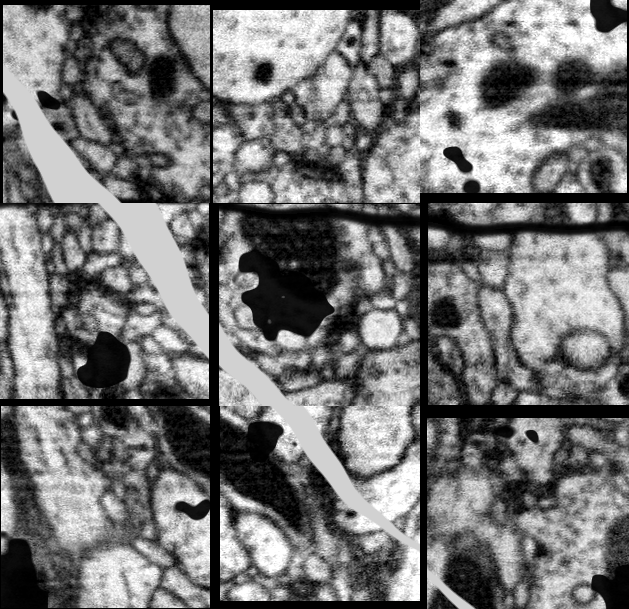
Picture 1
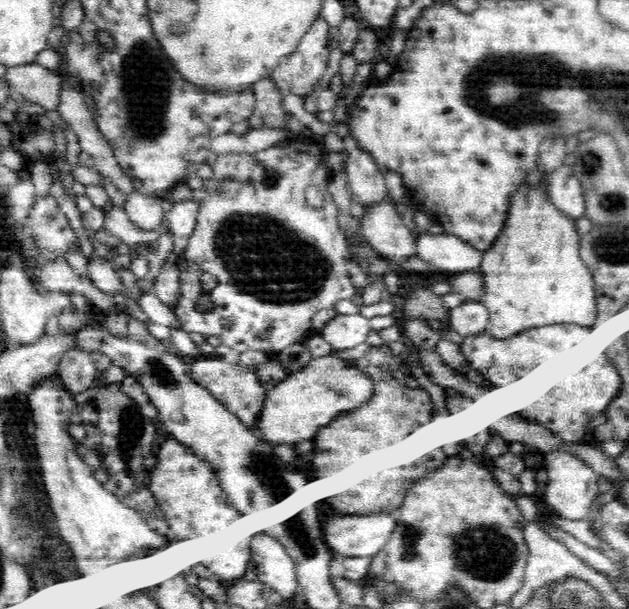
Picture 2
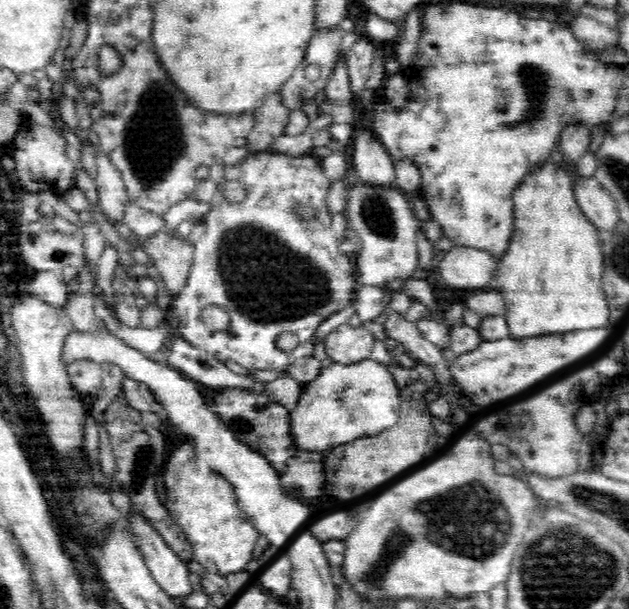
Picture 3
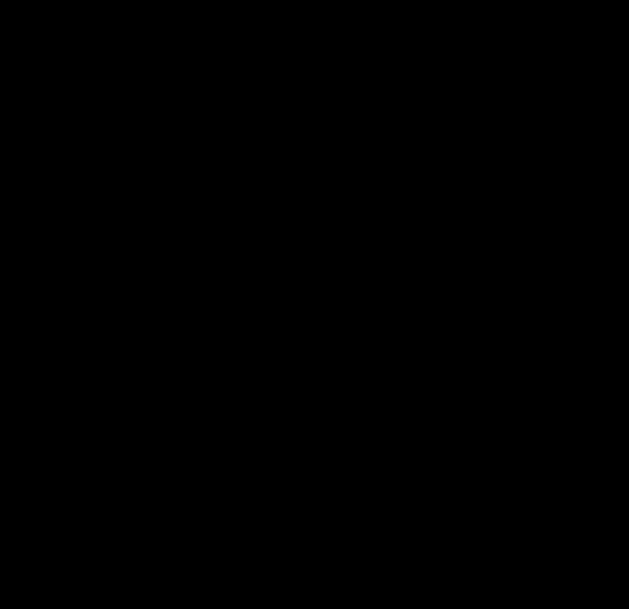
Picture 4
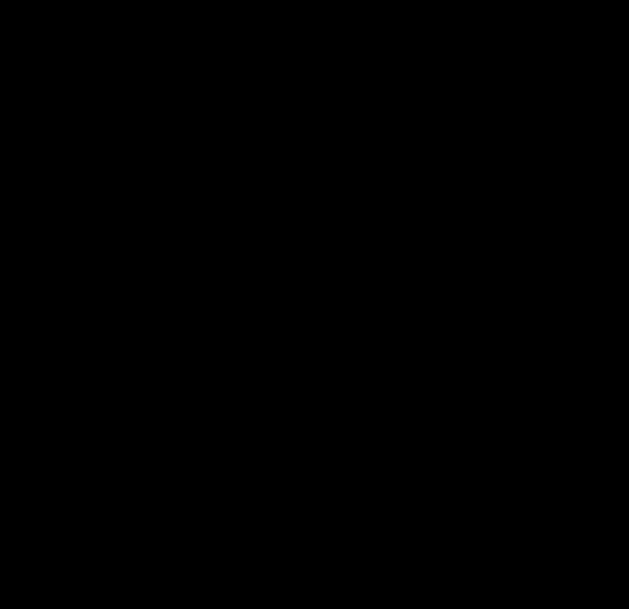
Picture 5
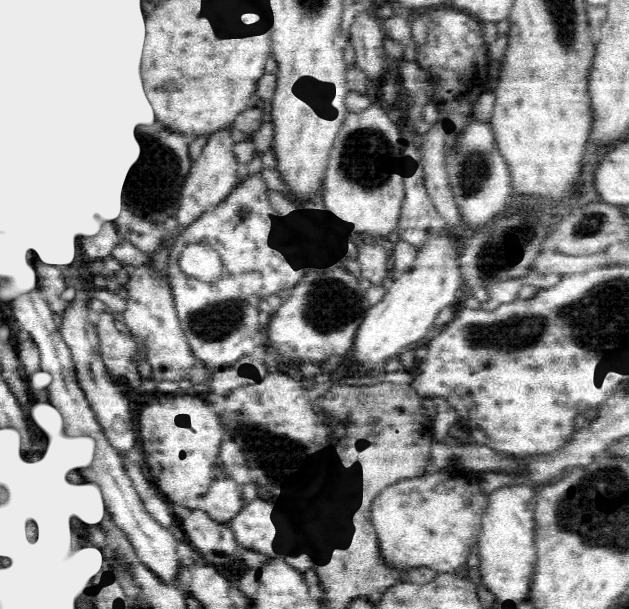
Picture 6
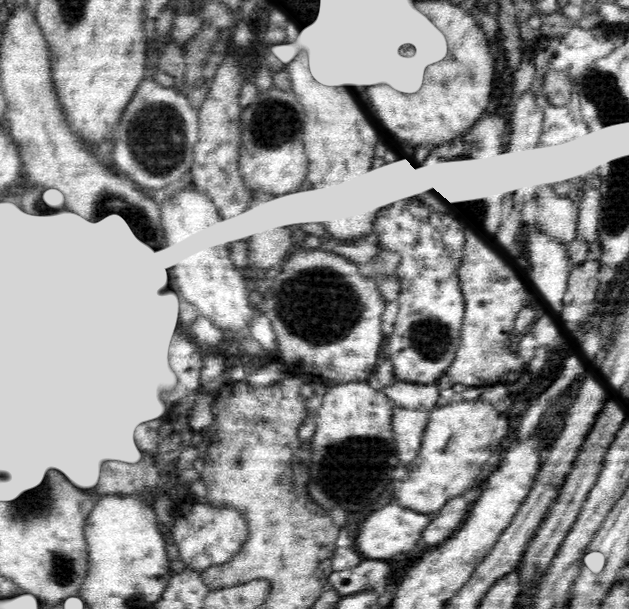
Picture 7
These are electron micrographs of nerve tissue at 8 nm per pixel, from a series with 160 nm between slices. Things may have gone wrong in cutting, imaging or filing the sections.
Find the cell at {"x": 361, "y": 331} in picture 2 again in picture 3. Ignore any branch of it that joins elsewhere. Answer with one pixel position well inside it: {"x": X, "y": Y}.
{"x": 347, "y": 344}

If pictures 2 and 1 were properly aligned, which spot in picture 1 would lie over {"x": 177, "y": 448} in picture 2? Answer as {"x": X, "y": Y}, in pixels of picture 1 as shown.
{"x": 174, "y": 461}

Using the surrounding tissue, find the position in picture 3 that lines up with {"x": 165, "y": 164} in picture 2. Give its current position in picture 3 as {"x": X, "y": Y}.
{"x": 174, "y": 179}

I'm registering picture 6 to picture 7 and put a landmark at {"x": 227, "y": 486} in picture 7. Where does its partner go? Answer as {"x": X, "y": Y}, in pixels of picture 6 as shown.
{"x": 407, "y": 477}

